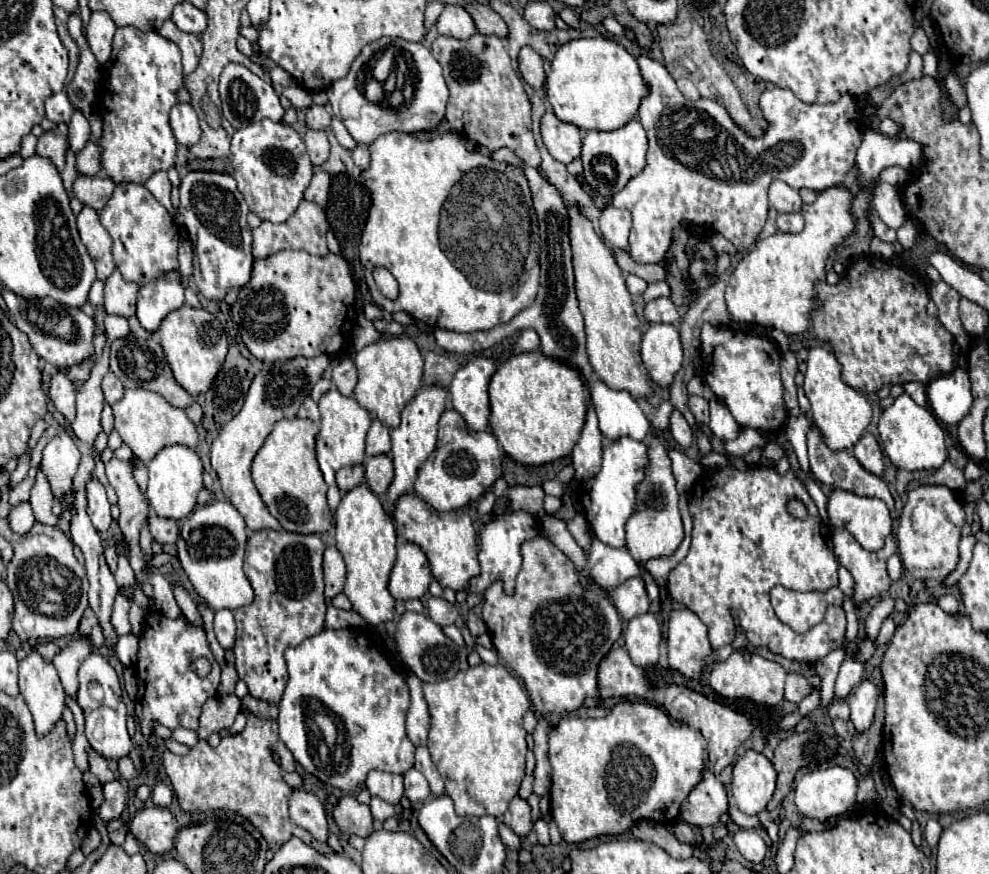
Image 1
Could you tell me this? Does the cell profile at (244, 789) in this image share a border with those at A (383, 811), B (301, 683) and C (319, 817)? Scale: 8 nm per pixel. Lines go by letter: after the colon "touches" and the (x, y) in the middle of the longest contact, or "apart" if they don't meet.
A: apart
B: touches (283, 743)
C: touches (293, 821)

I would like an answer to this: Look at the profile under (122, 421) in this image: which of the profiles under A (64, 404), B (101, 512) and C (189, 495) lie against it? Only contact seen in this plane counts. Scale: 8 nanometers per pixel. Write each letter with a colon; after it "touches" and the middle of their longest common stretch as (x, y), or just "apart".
A: apart
B: apart
C: touches (171, 445)

